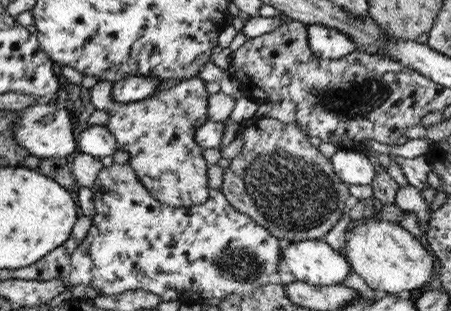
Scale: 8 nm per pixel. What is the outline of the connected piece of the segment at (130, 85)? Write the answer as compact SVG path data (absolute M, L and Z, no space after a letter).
M149 76L123 77L112 85L111 100L117 103L143 100L153 95L160 84L161 80L149 78Z

